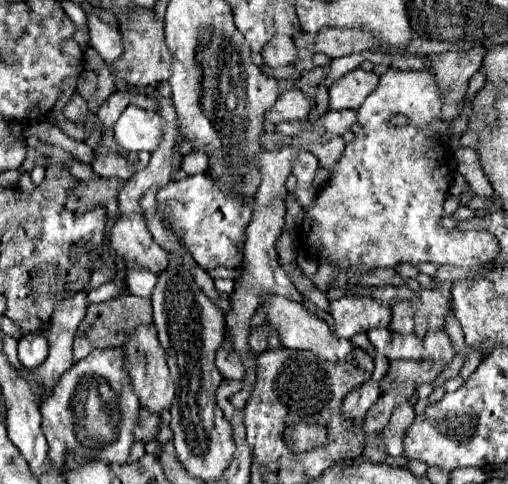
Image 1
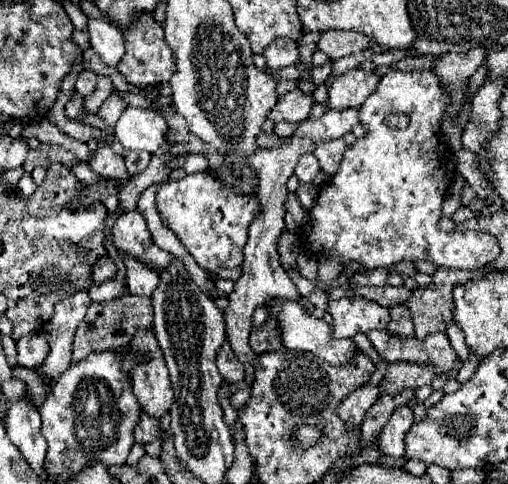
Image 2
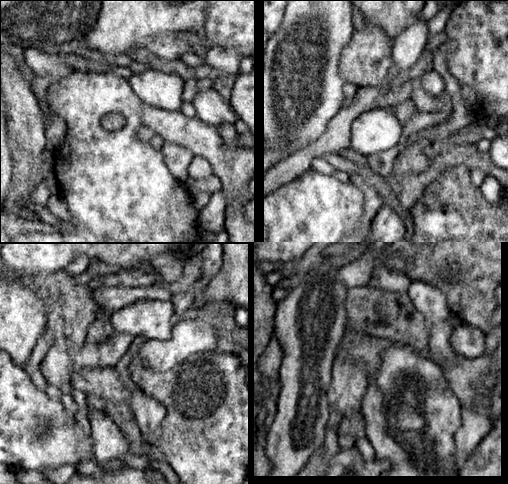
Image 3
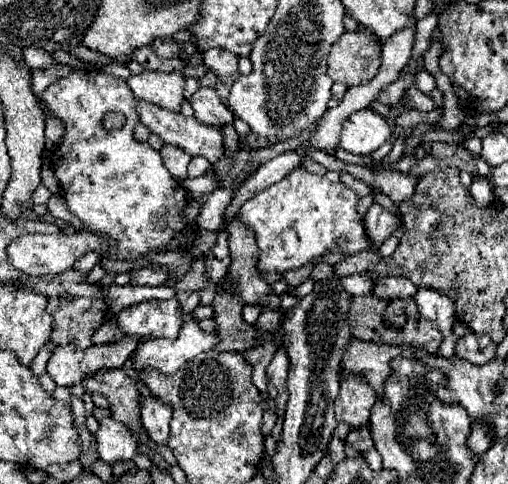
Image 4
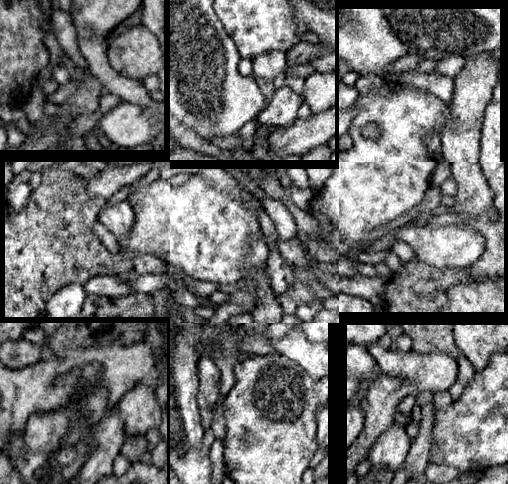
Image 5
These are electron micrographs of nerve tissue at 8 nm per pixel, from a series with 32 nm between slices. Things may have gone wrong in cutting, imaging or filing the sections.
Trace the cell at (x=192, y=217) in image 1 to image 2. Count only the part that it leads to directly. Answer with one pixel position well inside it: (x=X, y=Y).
(x=213, y=223)

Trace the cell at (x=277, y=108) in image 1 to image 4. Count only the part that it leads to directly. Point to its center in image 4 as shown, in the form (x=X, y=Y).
(x=210, y=111)

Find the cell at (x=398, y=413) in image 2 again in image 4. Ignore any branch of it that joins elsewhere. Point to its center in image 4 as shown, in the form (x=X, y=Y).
(x=113, y=443)

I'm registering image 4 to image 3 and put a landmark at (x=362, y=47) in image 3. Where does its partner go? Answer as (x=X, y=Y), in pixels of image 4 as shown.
(x=352, y=46)

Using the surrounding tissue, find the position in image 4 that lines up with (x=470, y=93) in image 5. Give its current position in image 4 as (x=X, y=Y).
(x=15, y=84)

